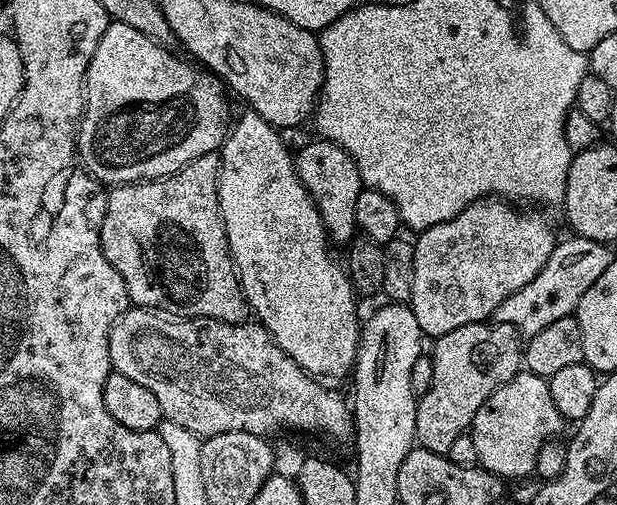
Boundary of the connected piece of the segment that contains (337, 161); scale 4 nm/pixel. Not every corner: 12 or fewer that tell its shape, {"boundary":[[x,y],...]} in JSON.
{"boundary":[[344,147],[293,154],[331,242],[356,233],[362,176]]}

